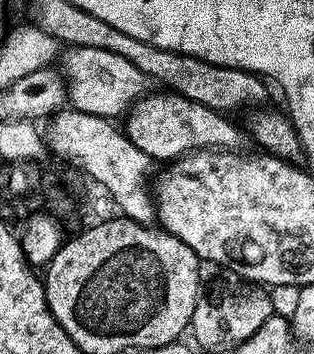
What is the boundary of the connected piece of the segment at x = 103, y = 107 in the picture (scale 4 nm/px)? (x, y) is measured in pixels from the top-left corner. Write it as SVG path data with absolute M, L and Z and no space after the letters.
M97 46L68 47L62 53L62 60L61 75L67 81L67 98L70 107L77 109L78 112L108 118L123 116L132 107L125 125L127 137L131 139L133 146L137 146L137 150L145 150L145 154L149 154L153 162L180 160L191 152L242 149L243 136L245 140L244 129L240 125L239 129L231 121L234 119L228 118L224 113L214 112L209 106L201 106L201 102L193 102L184 96L161 90L156 91L156 96L147 96L144 100L139 100L146 94L149 81L145 74L141 74L141 70L137 70L137 66L133 66L133 62L129 62L129 58L121 58L121 54L113 54L109 50L97 50Z

